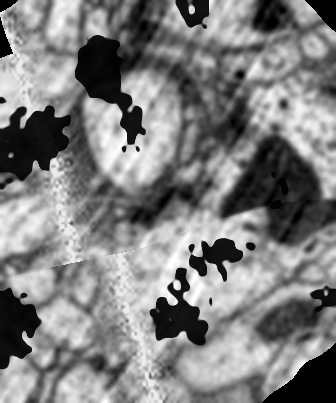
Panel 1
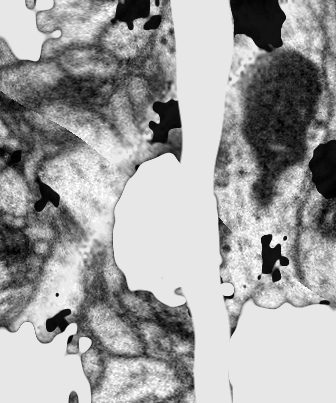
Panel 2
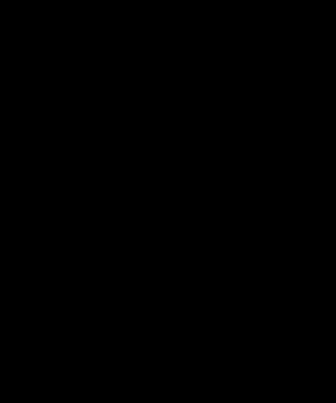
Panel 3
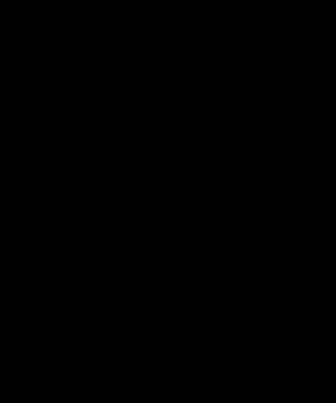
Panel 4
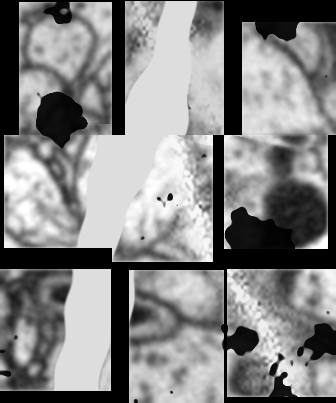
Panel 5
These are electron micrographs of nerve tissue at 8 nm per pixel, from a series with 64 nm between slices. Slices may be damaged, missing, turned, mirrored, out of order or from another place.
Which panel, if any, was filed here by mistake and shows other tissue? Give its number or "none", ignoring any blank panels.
none

